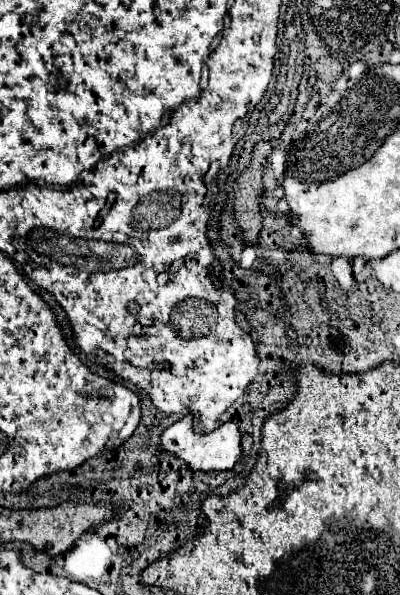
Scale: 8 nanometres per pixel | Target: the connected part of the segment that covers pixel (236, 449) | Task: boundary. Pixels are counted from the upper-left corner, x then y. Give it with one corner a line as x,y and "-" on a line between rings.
192,415
182,417
180,421
172,423
162,435
160,435
160,447
166,453
176,455
178,459
182,459
190,471
226,471
232,469
234,463
238,461
242,447
240,447
240,431
236,423
224,423
218,429
214,429
212,433
196,433
192,427

